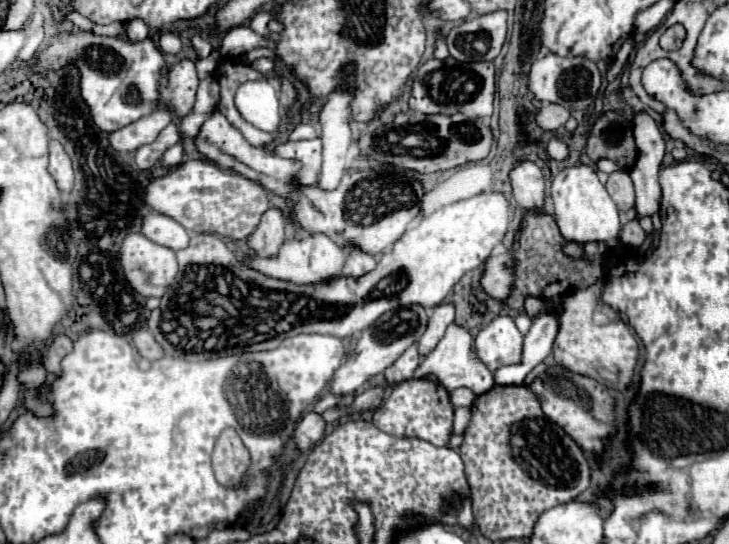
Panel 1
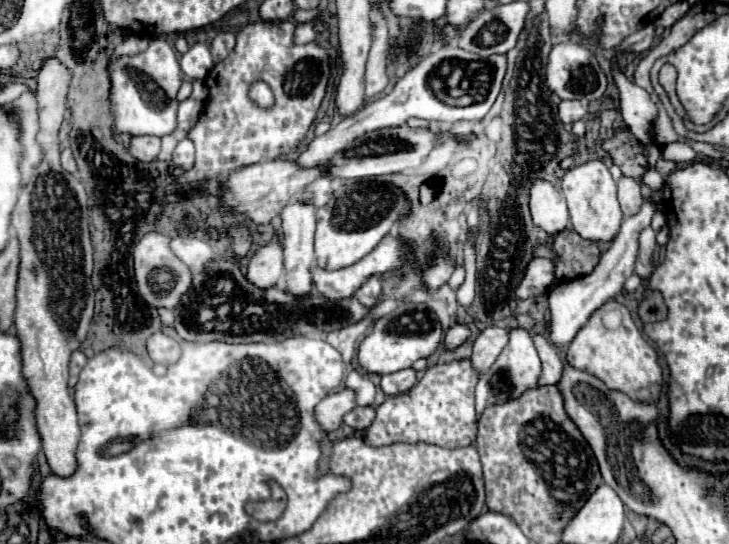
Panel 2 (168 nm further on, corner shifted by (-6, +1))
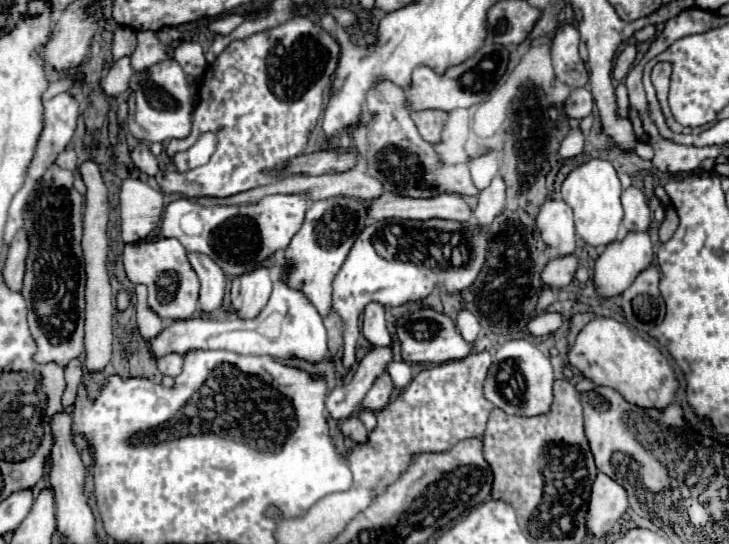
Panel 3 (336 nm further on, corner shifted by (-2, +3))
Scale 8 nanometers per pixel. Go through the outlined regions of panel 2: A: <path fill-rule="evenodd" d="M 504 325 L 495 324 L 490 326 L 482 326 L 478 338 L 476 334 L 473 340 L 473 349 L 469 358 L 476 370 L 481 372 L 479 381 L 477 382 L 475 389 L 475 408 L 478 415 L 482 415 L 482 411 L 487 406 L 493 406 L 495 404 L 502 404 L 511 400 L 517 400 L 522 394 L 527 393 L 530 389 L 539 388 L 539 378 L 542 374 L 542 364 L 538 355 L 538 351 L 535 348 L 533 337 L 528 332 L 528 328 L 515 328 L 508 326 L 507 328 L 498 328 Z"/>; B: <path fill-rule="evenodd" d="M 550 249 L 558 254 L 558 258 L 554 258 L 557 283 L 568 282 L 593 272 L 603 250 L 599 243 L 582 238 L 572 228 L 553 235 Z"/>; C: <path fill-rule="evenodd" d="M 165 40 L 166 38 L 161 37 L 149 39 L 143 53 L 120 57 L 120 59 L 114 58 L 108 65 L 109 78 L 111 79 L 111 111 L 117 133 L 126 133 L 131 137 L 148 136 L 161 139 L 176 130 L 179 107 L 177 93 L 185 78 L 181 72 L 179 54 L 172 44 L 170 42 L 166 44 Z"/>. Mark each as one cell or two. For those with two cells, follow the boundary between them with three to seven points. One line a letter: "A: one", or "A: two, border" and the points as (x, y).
A: two, border (511, 328), (507, 343), (489, 368), (481, 373)
B: one
C: one

